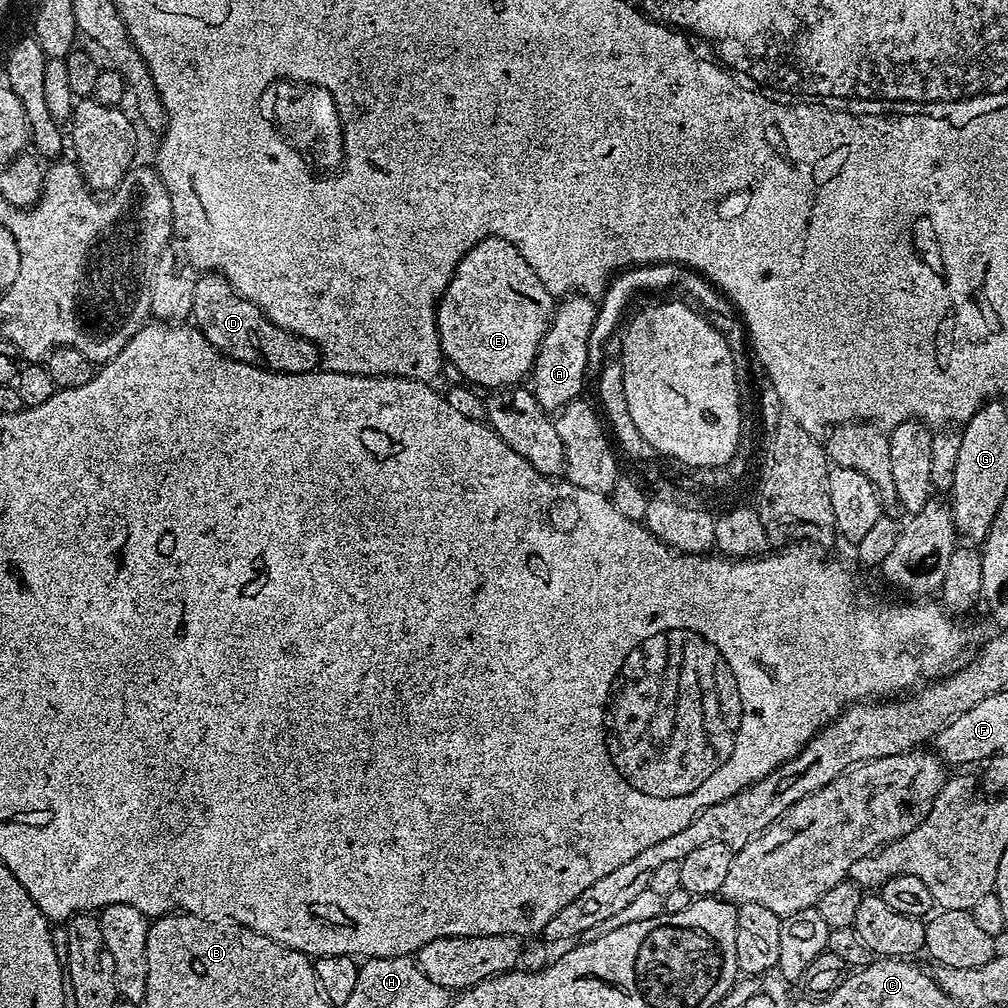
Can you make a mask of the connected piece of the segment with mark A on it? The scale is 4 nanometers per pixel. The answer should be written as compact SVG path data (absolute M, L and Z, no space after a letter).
M568 294L555 305L552 321L540 343L536 361L532 364L530 387L536 400L549 414L559 413L571 400L577 399L584 388L588 370L588 339L594 330L598 304L593 297Z

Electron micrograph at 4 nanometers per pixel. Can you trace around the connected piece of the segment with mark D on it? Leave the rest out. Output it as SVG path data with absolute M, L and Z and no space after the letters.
M219 272L197 275L190 320L210 346L232 360L282 374L315 372L320 364L320 351L314 342L270 322L261 308L236 293L234 286Z

